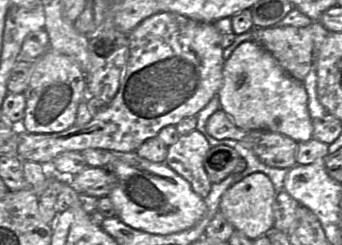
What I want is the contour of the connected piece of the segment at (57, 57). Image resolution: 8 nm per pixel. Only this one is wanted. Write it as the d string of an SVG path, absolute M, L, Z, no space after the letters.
M48 49L32 63L29 83L23 92L26 100L23 129L29 133L57 133L75 125L77 109L85 98L85 72L70 56Z

